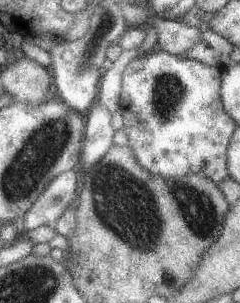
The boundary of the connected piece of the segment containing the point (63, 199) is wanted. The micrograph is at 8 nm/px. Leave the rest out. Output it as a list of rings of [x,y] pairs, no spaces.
[[[66,170],[50,181],[24,214],[24,235],[40,225],[52,226],[53,221],[69,207],[69,203],[74,202],[80,188],[78,174],[75,170]]]

